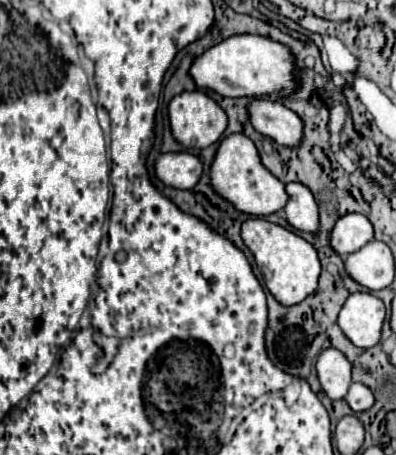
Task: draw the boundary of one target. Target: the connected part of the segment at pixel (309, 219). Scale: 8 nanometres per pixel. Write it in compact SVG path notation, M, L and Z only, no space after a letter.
M288 183L286 185L288 203L284 207L286 221L298 231L318 231L318 205L310 189L302 183Z

